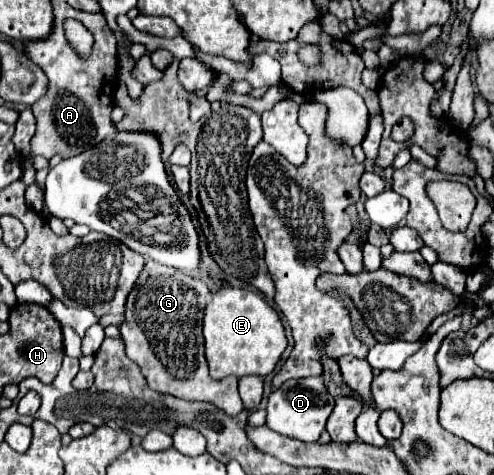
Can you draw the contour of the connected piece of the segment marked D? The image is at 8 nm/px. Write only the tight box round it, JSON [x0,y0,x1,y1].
[266,376,334,442]

